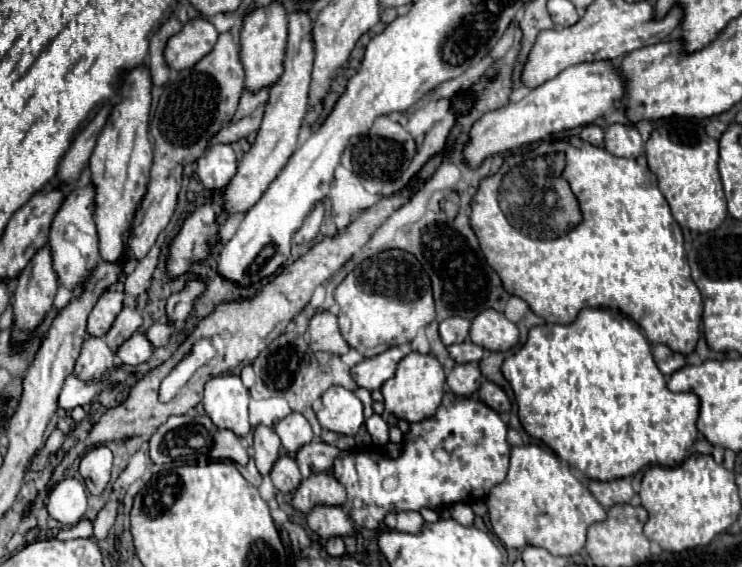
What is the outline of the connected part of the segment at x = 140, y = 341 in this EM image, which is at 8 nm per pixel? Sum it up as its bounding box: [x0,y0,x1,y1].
[118,332,154,364]

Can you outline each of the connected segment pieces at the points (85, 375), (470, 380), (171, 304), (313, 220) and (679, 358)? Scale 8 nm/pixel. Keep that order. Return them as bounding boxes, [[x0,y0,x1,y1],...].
[[74,336,114,380],[448,364,482,396],[166,278,206,324],[294,202,324,244],[652,344,686,376]]

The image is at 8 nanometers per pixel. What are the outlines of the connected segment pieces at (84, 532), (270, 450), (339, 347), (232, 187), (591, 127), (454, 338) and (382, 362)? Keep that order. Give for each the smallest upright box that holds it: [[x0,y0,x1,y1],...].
[[58,520,93,540],[254,426,280,476],[308,312,350,354],[218,12,314,226],[580,124,604,146],[440,316,470,346],[350,346,404,392]]

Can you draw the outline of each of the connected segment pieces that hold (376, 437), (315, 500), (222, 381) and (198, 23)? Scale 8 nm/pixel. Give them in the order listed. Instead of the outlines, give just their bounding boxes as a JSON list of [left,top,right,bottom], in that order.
[[364,414,388,446],[292,472,346,512],[204,376,252,436],[166,18,218,68]]

